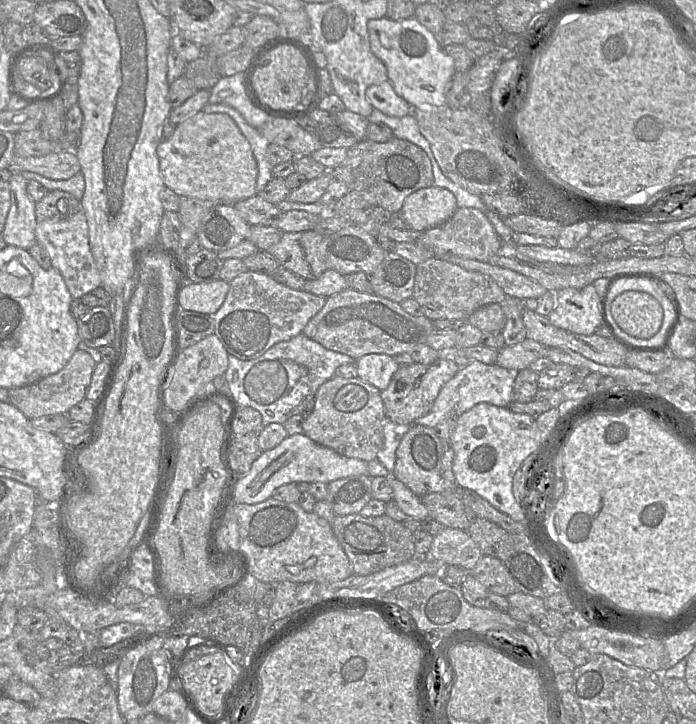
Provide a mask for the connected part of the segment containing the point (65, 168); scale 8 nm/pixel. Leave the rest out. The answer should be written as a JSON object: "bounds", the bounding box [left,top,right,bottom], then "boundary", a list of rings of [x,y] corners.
{"bounds":[8,150,81,180],"boundary":[[[75,150],[40,157],[21,157],[14,154],[8,169],[12,172],[29,171],[52,180],[67,180],[81,172]]]}

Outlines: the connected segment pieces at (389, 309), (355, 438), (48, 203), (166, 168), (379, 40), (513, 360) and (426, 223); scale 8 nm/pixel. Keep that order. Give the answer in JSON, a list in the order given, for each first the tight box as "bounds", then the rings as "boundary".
[{"bounds":[302,288,433,360],"boundary":[[[347,288],[328,297],[324,307],[308,322],[302,333],[329,350],[358,360],[372,353],[390,356],[410,353],[417,345],[426,344],[433,330],[433,321],[425,315],[413,316],[407,313],[399,303],[390,299]]]},{"bounds":[303,375,385,462],"boundary":[[[334,375],[317,390],[315,407],[303,424],[303,433],[340,455],[369,462],[384,446],[384,419],[385,406],[378,388],[358,377]]]},{"bounds":[35,190,83,222],"boundary":[[[62,190],[49,191],[35,205],[38,222],[71,218],[80,211],[83,211],[81,201]]]},{"bounds":[157,110,258,205],"boundary":[[[202,110],[179,123],[171,138],[158,145],[157,156],[165,186],[180,197],[196,198],[216,205],[235,205],[257,193],[258,167],[251,146],[226,113],[205,113]]]},{"bounds":[367,17,456,108],"boundary":[[[388,17],[371,19],[367,27],[371,51],[385,64],[388,80],[398,96],[412,108],[446,105],[445,89],[456,73],[455,63],[439,45],[435,34],[415,17],[404,20]]]},{"bounds":[496,338,549,370],"boundary":[[[525,338],[513,346],[506,345],[500,349],[496,364],[508,369],[522,370],[528,368],[536,359],[546,357],[547,348],[549,347],[535,340]]]},{"bounds":[400,185,457,232],"boundary":[[[433,185],[410,194],[400,212],[409,229],[424,232],[445,223],[457,209],[453,193],[446,188]]]}]

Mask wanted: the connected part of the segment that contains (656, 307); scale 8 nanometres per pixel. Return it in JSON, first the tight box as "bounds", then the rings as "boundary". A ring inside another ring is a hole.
{"bounds":[611,291,663,339],"boundary":[[[641,291],[619,294],[611,303],[611,314],[618,327],[636,339],[649,339],[660,329],[663,309],[651,295]]]}

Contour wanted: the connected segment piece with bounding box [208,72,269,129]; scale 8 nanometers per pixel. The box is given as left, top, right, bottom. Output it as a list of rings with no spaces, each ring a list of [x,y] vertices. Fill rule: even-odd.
[[[242,72],[221,77],[210,92],[209,104],[222,103],[234,108],[256,129],[260,129],[269,120],[269,117],[254,107],[247,98],[242,84]]]

